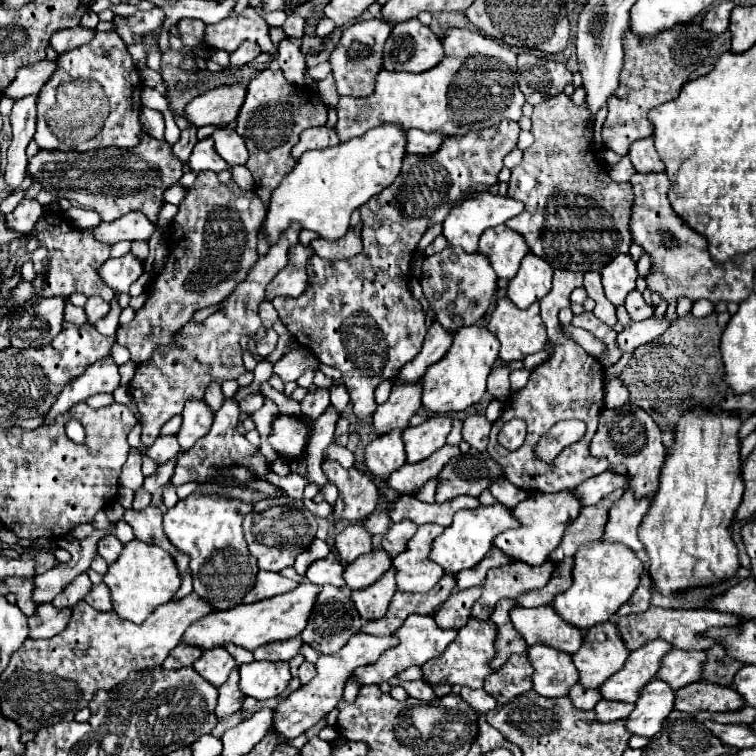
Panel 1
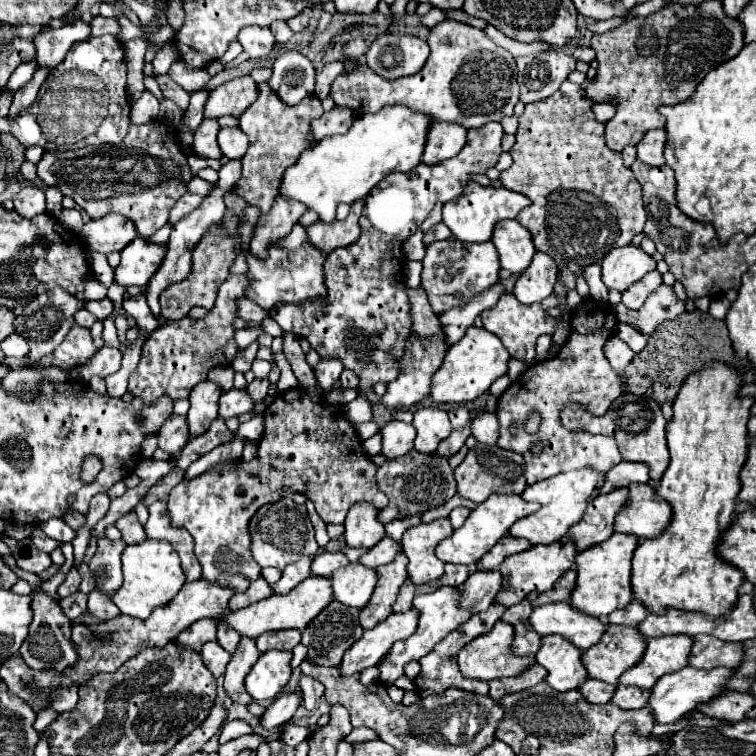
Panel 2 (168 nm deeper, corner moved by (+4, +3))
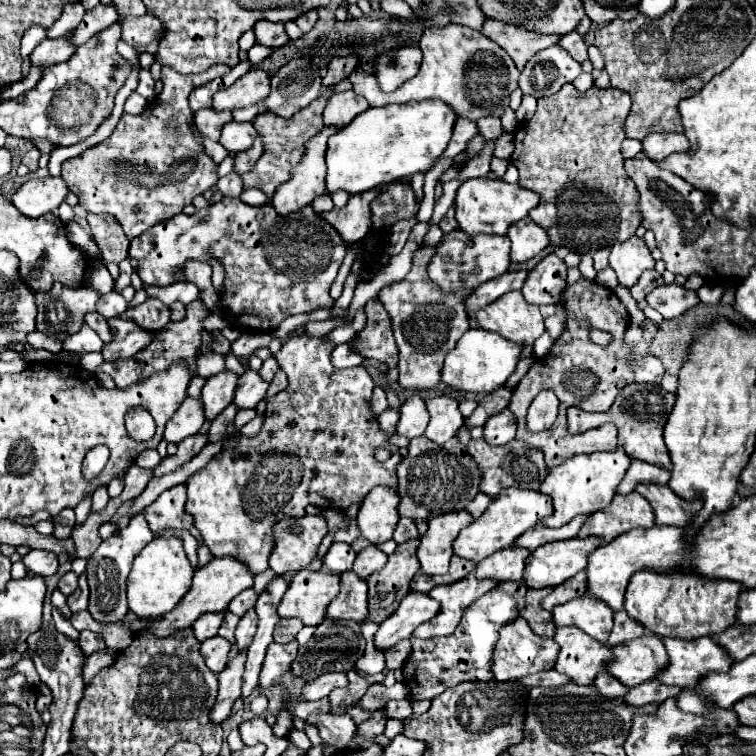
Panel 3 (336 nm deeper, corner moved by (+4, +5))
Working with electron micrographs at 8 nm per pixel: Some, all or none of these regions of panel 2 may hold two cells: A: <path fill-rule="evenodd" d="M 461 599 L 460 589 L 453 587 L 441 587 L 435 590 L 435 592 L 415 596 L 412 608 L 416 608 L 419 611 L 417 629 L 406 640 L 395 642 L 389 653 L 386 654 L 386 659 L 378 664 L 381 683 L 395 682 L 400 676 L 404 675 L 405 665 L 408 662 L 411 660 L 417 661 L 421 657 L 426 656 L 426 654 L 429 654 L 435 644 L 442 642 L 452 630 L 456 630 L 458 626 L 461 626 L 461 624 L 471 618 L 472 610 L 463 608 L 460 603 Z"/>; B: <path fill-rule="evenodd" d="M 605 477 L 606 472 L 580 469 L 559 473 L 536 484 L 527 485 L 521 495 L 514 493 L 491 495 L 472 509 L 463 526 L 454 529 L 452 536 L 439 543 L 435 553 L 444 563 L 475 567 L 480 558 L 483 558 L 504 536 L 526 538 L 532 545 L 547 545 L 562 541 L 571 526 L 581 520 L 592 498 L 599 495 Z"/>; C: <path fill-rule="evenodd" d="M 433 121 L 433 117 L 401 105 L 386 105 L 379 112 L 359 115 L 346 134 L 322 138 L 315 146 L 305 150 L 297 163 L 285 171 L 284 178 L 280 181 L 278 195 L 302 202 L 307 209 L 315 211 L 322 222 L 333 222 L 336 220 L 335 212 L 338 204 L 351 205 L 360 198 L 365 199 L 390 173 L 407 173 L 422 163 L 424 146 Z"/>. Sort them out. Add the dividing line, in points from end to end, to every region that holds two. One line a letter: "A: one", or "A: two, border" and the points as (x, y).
A: one
B: two, border (519, 495), (529, 501), (536, 501), (539, 508), (519, 518), (508, 529), (509, 534)
C: one

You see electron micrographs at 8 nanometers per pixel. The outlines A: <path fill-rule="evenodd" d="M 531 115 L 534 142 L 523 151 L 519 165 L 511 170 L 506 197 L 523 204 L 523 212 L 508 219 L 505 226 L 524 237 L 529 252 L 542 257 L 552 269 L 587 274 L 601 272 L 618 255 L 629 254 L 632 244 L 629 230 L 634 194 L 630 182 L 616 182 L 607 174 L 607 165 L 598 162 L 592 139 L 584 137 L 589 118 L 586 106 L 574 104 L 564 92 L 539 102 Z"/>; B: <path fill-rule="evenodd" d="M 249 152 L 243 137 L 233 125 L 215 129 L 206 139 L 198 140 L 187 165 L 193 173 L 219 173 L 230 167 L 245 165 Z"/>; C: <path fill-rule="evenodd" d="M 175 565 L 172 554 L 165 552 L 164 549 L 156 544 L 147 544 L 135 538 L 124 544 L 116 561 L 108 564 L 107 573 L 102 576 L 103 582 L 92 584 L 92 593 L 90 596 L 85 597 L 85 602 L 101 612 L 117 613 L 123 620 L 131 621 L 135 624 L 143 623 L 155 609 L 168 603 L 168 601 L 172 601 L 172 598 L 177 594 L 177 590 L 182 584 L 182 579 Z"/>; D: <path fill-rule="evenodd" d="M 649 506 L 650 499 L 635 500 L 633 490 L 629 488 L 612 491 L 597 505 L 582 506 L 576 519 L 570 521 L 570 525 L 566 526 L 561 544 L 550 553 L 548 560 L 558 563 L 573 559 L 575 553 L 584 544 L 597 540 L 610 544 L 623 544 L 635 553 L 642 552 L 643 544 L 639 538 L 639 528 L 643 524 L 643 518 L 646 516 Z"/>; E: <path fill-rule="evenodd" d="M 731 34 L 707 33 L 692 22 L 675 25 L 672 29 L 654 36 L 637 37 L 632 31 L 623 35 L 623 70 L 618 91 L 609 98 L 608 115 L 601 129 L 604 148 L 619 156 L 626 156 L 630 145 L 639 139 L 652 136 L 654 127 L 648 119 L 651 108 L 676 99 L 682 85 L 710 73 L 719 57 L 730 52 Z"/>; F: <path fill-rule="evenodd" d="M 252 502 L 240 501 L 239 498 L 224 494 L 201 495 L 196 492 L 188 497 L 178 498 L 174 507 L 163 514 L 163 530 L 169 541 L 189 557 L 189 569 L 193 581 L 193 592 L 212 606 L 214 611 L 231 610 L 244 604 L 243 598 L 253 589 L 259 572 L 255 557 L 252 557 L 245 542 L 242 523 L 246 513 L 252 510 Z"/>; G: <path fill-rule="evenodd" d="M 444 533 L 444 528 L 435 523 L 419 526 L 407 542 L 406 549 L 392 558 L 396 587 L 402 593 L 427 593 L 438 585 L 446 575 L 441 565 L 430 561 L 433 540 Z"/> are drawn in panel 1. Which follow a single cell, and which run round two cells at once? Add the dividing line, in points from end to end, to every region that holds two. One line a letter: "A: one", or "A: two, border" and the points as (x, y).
A: one
B: two, border (210, 136), (214, 150), (230, 166)
C: two, border (101, 582), (109, 590), (111, 605), (114, 611)
D: two, border (625, 489), (623, 494), (609, 508), (604, 531), (600, 539)
E: one
F: one
G: one

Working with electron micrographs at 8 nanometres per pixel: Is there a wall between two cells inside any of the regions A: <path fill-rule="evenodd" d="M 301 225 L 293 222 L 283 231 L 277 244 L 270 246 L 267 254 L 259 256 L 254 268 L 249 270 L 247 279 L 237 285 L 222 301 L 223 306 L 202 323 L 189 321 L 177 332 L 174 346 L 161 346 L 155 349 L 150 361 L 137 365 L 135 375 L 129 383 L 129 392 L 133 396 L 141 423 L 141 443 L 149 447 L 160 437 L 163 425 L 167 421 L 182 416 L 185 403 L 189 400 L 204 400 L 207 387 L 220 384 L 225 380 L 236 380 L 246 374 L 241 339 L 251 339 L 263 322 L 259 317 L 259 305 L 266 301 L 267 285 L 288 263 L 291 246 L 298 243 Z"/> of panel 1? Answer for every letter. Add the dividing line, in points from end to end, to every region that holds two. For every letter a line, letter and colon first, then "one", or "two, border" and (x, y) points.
A: one

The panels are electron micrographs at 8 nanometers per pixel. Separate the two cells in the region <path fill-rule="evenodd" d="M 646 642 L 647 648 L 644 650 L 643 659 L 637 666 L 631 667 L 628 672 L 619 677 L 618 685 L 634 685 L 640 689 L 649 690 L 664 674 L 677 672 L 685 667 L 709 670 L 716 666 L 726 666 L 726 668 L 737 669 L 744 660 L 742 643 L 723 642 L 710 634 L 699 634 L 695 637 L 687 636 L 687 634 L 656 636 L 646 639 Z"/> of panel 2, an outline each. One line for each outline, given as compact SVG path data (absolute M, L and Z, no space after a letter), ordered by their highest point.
M673 634L648 638L646 642L647 648L644 650L643 659L619 677L618 685L634 685L649 690L664 674L690 667L689 657L694 637Z
M710 634L694 637L693 649L689 657L690 667L697 669L726 668L737 669L744 660L744 646L740 642L723 642Z

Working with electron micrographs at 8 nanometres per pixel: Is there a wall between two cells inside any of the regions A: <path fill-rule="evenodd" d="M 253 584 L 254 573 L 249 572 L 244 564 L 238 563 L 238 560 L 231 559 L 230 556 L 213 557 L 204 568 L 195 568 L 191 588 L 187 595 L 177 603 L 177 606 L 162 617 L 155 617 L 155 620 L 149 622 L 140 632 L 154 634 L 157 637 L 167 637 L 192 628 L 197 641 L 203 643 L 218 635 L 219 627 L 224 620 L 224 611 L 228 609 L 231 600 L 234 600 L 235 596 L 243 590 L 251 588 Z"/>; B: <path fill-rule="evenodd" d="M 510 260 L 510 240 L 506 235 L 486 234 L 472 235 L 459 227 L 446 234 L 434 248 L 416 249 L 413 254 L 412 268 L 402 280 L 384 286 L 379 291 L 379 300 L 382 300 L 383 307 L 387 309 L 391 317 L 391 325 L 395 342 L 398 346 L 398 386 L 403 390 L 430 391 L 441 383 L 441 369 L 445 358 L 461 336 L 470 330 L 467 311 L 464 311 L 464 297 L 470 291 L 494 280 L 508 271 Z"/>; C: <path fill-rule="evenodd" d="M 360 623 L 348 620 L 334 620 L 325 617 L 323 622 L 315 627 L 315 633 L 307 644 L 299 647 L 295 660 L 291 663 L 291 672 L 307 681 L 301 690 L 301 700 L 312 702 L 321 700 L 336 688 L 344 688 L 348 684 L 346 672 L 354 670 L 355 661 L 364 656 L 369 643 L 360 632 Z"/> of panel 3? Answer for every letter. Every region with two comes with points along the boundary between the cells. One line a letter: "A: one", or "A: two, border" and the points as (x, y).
A: two, border (223, 612), (202, 613), (191, 625), (192, 627)
B: two, border (434, 248), (425, 268), (430, 281), (445, 294), (455, 294), (460, 290), (468, 292)
C: two, border (345, 673), (343, 671), (329, 671), (307, 681)

